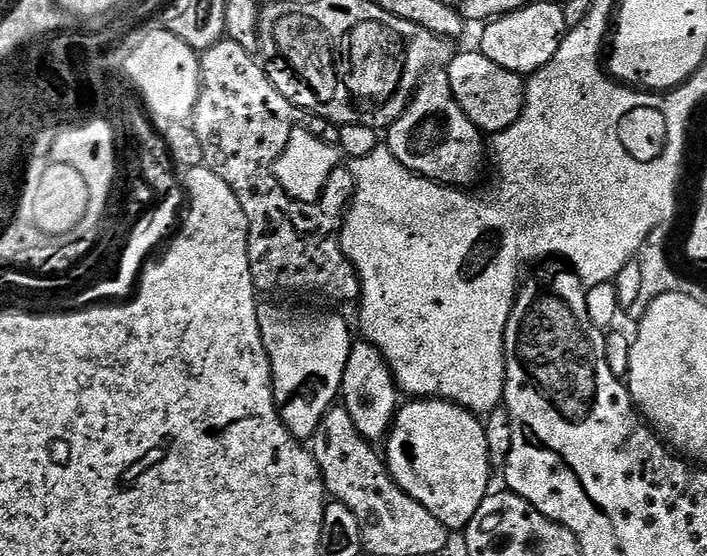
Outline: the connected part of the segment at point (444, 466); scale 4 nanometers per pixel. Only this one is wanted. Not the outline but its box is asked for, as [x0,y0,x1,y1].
[386,398,494,530]

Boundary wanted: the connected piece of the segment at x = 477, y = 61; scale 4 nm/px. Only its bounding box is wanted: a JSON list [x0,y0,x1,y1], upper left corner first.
[446,50,525,134]

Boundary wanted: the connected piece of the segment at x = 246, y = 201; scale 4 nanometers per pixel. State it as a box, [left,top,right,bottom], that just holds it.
[190,38,360,300]

